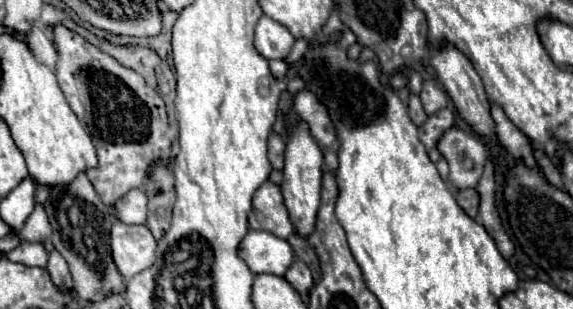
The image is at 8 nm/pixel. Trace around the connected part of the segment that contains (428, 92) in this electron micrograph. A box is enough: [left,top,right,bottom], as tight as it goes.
[419,80,449,116]

